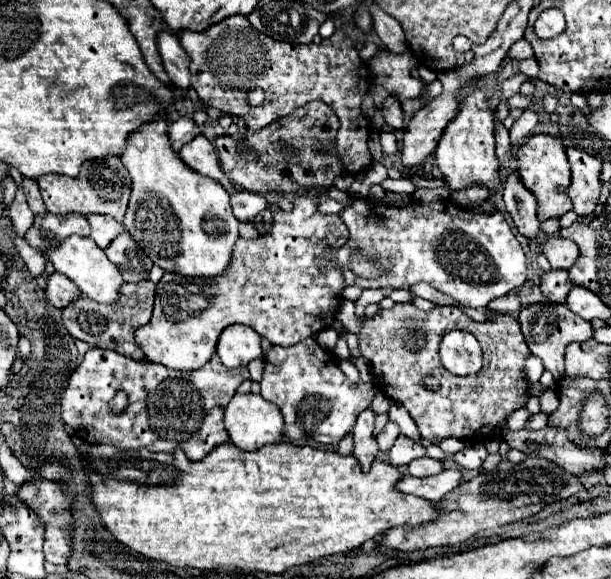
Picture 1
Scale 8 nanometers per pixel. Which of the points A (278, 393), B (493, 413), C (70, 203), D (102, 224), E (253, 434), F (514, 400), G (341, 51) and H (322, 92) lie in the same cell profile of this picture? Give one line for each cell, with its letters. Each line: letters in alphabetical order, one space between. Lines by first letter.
A
B F
C
D
E
G H

